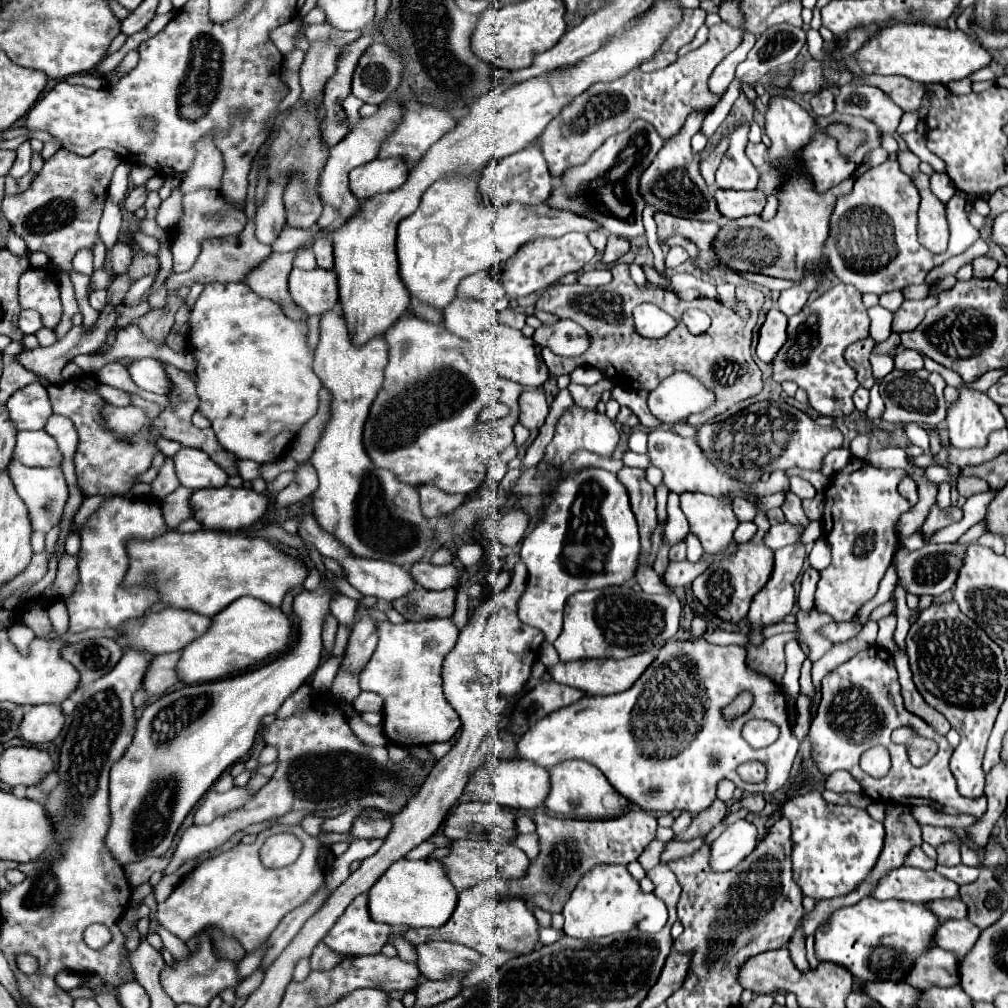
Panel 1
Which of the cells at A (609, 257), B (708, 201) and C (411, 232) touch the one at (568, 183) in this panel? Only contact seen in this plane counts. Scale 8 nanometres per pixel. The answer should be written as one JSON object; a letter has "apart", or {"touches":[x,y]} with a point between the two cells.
{"A":{"touches":[621,236]},"B":{"touches":[650,163]},"C":{"touches":[576,213]}}

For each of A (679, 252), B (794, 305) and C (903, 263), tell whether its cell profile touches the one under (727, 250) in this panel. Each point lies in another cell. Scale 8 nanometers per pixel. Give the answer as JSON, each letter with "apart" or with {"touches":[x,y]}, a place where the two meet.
{"A":"apart","B":{"touches":[807,276]},"C":{"touches":[830,216]}}

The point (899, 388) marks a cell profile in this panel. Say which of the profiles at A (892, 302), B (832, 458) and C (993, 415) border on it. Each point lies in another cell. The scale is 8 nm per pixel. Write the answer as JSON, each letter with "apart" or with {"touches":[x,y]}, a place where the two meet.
{"A":"apart","B":"apart","C":{"touches":[945,413]}}

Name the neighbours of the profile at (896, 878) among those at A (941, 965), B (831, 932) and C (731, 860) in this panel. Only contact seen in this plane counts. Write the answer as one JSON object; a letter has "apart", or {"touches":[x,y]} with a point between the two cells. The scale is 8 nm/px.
{"A":"apart","B":{"touches":[897,900]},"C":"apart"}

